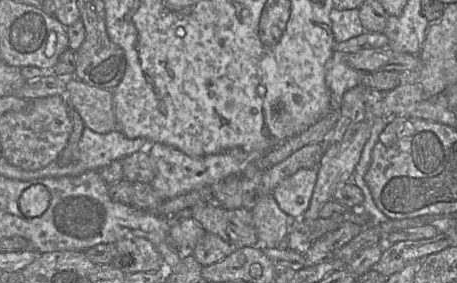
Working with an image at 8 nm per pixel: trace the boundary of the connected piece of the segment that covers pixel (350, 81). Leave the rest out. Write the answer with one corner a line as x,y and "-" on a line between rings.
335,51
327,63
326,84
331,92
330,108
339,110
343,95
346,91
362,82
362,72
352,68
344,61
344,52

